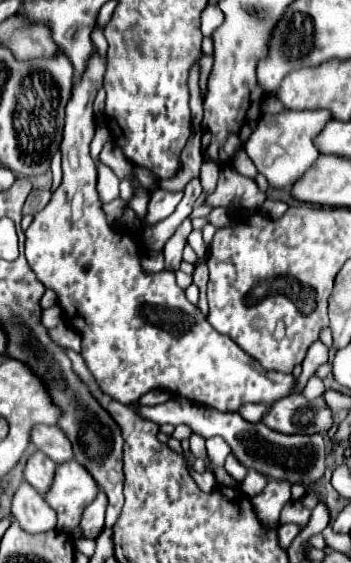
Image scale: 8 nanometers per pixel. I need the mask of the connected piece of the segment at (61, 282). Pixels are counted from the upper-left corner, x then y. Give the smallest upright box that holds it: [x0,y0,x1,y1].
[25,53,295,413]

